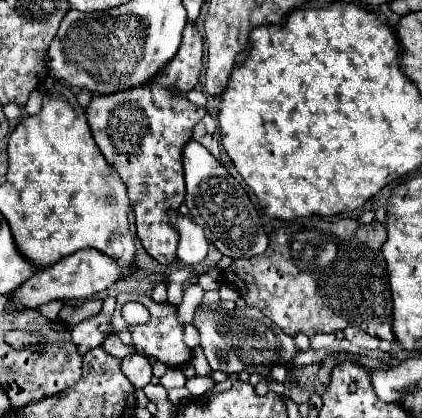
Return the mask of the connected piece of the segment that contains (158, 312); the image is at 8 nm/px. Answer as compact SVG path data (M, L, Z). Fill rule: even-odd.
M119 294L119 296L117 296L117 308L115 308L113 316L111 316L111 328L113 328L113 332L117 334L117 332L121 332L121 330L127 328L127 324L125 324L125 320L123 320L123 316L121 316L119 310L123 308L123 304L127 304L127 302L131 302L131 300L145 304L145 306L149 308L149 312L151 312L149 324L139 326L139 328L133 328L133 344L135 344L137 352L141 352L141 354L145 354L145 356L153 356L153 358L161 360L161 362L163 362L165 366L169 366L169 368L183 368L183 366L191 360L191 352L193 352L193 350L183 342L183 324L177 320L179 312L177 312L177 308L175 308L173 304L169 304L169 302L159 304L159 302L155 302L153 298L149 298L149 296L139 296L139 294Z

